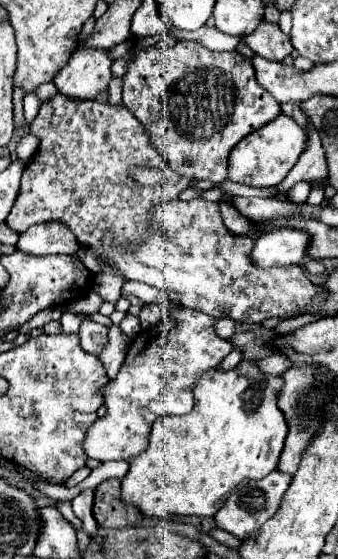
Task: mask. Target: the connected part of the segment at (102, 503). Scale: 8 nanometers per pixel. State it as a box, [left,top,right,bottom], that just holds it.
[93,480,143,528]

